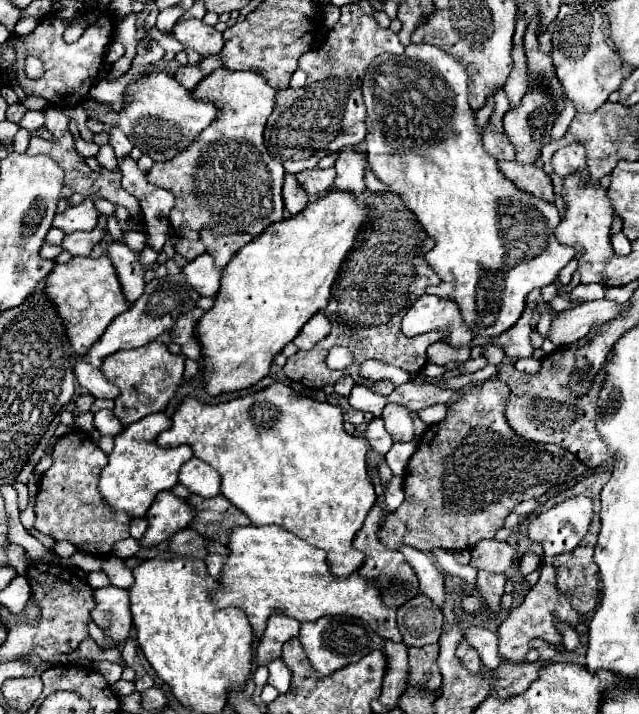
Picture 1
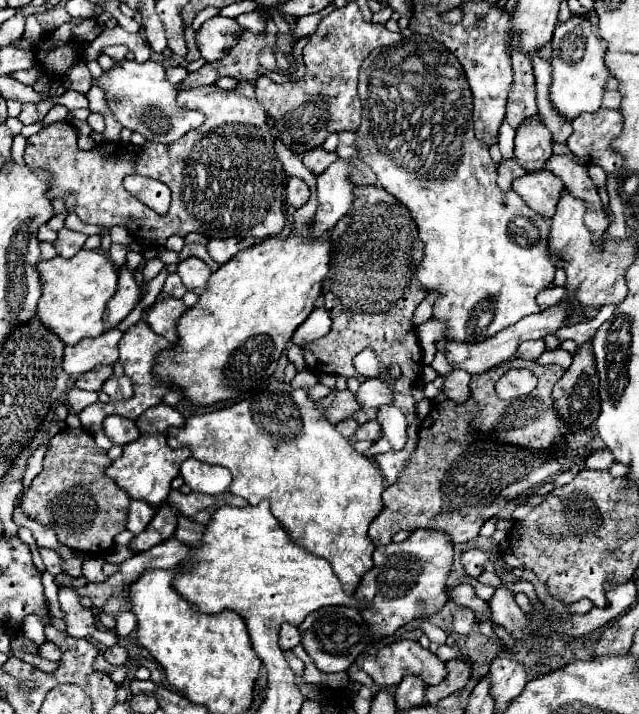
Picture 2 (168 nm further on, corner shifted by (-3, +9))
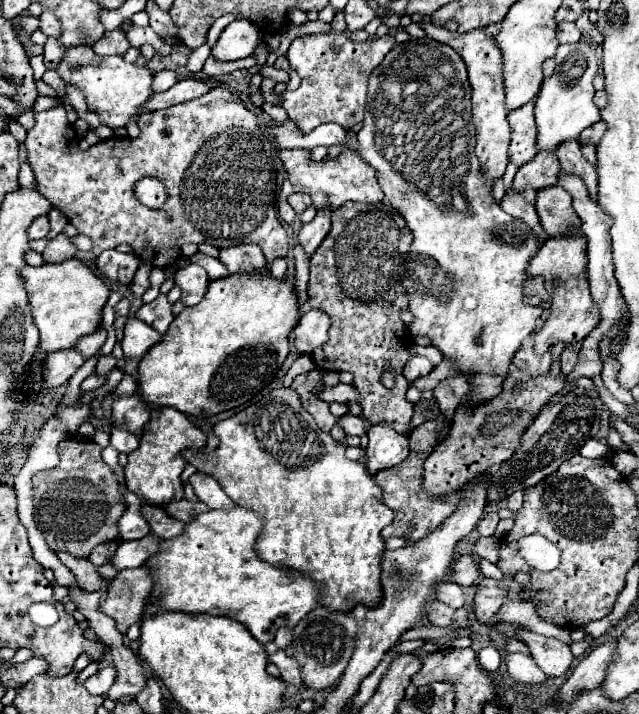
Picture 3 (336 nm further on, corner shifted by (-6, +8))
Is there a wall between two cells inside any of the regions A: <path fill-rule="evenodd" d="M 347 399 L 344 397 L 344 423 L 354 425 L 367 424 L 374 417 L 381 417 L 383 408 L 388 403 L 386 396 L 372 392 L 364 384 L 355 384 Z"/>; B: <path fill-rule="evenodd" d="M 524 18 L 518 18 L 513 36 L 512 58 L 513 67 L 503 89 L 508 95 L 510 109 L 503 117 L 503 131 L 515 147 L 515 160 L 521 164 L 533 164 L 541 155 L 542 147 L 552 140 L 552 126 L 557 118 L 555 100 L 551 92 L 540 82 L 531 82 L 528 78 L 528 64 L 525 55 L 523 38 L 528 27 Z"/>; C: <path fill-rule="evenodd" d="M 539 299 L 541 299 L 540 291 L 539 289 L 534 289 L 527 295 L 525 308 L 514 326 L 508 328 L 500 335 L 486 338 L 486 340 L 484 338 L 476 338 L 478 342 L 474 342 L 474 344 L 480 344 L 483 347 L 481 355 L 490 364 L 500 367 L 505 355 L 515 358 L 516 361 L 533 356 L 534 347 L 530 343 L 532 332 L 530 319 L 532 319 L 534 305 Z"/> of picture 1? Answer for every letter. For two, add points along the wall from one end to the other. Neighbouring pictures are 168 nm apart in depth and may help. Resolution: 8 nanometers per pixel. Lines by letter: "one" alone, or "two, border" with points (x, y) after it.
A: two, border (348, 399), (348, 402), (356, 409), (368, 411), (374, 416)
B: two, border (529, 81), (527, 89), (521, 96), (518, 104), (511, 107)
C: two, border (483, 347), (486, 344), (499, 345), (504, 355)

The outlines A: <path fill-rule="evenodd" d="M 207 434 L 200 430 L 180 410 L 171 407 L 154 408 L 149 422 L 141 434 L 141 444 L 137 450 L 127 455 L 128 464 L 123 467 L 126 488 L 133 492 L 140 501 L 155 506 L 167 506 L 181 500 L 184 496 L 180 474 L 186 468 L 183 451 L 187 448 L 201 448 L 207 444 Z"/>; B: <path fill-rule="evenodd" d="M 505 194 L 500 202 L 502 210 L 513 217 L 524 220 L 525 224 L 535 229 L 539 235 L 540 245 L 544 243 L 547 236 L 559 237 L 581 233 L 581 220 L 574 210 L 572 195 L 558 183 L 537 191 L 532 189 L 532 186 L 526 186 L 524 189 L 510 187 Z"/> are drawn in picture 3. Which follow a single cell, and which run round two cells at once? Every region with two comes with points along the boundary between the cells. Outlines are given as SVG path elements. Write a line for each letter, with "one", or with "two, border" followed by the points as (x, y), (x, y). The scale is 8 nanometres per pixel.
A: one
B: two, border (536, 191), (534, 198), (535, 212), (539, 224), (547, 235)

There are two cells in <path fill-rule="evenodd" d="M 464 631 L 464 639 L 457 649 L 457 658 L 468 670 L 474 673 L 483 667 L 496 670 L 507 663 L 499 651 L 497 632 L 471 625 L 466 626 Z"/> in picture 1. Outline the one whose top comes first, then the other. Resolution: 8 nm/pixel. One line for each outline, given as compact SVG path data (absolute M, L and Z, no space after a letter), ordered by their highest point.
M471 625L466 626L464 631L464 639L478 651L483 667L496 670L507 663L499 651L497 632Z
M462 639L457 649L457 658L466 665L471 672L477 673L483 668L478 651L470 646L466 639Z

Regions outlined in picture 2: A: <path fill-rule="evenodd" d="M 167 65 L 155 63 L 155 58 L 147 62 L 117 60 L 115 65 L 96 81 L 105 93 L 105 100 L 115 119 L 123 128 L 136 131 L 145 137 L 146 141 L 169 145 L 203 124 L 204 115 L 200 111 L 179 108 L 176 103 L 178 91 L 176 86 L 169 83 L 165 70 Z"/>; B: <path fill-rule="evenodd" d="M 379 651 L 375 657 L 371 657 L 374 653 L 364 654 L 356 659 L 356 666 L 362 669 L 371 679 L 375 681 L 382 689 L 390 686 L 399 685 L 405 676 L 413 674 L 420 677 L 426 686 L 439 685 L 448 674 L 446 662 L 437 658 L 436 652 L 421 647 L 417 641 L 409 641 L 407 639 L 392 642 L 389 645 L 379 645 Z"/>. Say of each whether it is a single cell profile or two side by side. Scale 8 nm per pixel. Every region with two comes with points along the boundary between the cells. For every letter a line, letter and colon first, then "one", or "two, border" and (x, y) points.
A: one
B: one

